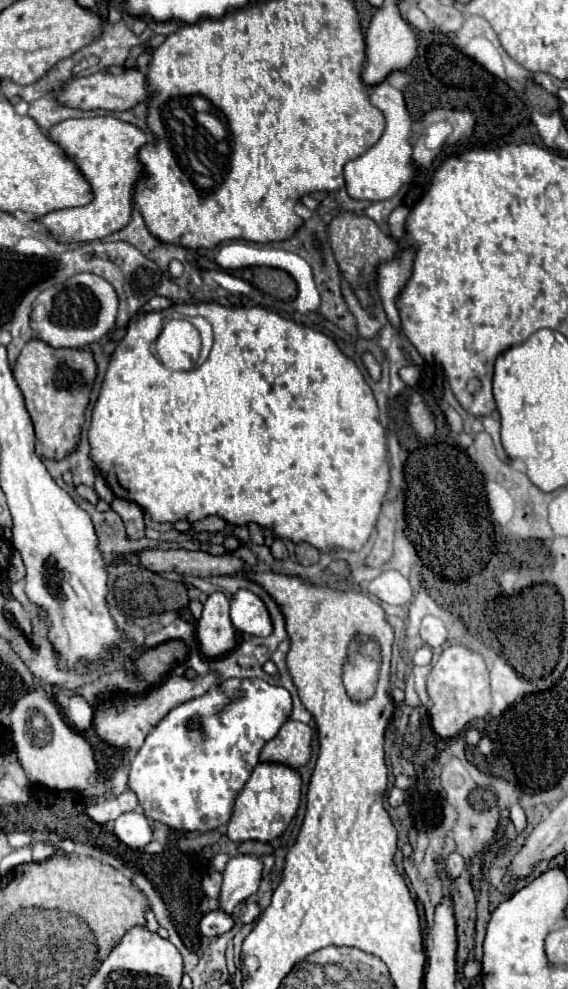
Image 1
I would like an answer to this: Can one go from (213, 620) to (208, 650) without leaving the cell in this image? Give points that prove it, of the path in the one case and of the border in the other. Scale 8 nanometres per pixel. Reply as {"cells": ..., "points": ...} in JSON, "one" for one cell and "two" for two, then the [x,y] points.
{"cells":"one","points":[[201,628]]}

